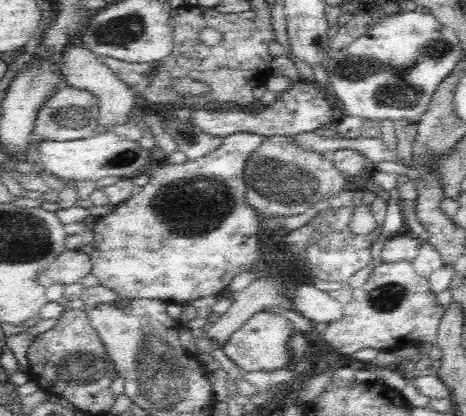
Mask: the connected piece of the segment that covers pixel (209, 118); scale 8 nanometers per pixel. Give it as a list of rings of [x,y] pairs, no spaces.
[[[299,81],[289,86],[289,89],[280,96],[280,99],[272,105],[271,108],[265,108],[260,105],[253,110],[221,110],[207,111],[201,110],[189,114],[187,122],[189,126],[195,127],[199,133],[207,134],[213,137],[225,139],[233,134],[257,134],[263,137],[285,137],[314,132],[324,126],[330,126],[333,115],[333,108],[326,100],[325,94],[320,88]]]

